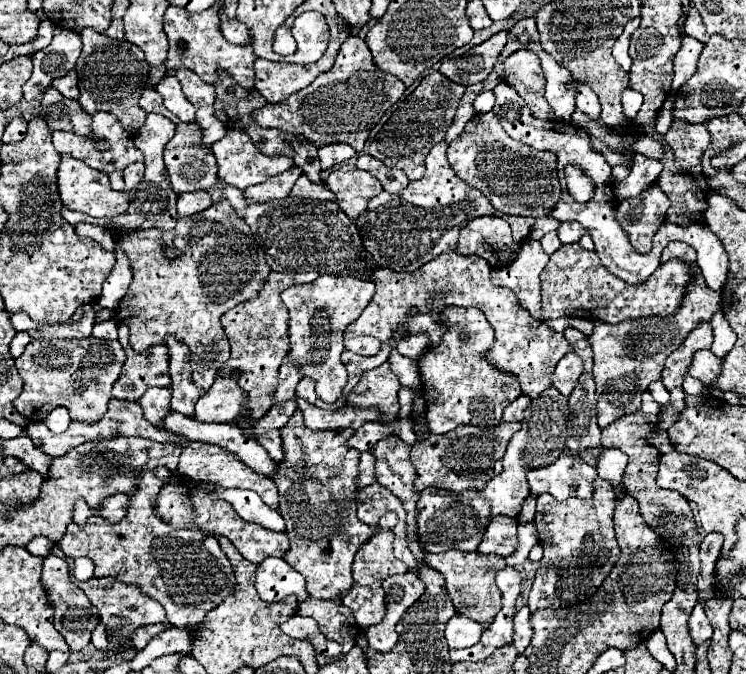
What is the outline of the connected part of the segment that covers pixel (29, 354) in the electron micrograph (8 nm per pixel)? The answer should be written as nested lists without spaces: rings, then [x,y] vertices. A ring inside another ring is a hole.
[[[93,337],[31,341],[25,353],[15,359],[15,367],[25,385],[21,395],[13,401],[13,407],[31,423],[43,421],[55,407],[65,407],[75,421],[97,421],[107,411],[107,403],[113,397],[111,387],[119,379],[123,361],[125,351],[119,341],[105,343]]]

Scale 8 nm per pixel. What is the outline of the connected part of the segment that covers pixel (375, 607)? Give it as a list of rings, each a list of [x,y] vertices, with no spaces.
[[[389,529],[377,531],[377,535],[373,535],[373,539],[369,539],[369,543],[361,547],[361,551],[357,551],[353,563],[353,587],[349,595],[343,599],[343,605],[347,605],[353,611],[355,621],[361,629],[377,625],[385,617],[385,595],[383,595],[381,581],[393,573],[405,573],[405,571],[409,571],[405,563],[401,563],[393,555],[393,531]]]

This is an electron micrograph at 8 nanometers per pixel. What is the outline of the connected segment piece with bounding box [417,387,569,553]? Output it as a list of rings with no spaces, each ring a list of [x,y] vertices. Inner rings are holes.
[[[547,387],[537,399],[529,403],[525,409],[525,419],[521,421],[521,429],[511,437],[505,453],[505,471],[493,477],[483,491],[465,491],[465,493],[447,493],[435,487],[421,491],[417,501],[417,535],[419,543],[427,553],[441,553],[449,549],[459,551],[477,551],[485,527],[497,515],[517,517],[525,497],[529,495],[529,487],[525,483],[525,471],[533,467],[543,467],[553,463],[565,451],[567,439],[567,415],[569,403],[567,397],[561,395],[559,389]]]

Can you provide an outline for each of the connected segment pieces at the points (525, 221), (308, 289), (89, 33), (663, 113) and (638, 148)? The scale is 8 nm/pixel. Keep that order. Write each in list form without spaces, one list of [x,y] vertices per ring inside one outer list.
[[[501,215],[513,229],[513,239],[517,239],[517,243],[521,243],[527,239],[530,233],[531,225],[534,223],[534,219],[531,217],[519,217],[519,216],[509,216]]]
[[[321,275],[309,285],[295,285],[281,293],[289,309],[289,341],[291,351],[287,357],[297,359],[301,373],[317,383],[317,395],[325,403],[335,403],[347,383],[347,371],[339,361],[343,347],[343,331],[353,323],[373,297],[375,285],[371,281],[355,279],[349,275]]]
[[[83,29],[81,41],[83,41],[83,51],[81,51],[81,55],[77,59],[77,67],[75,67],[75,71],[79,75],[81,107],[89,115],[93,115],[97,111],[107,111],[111,115],[117,115],[121,119],[123,127],[131,135],[137,135],[137,131],[143,127],[145,115],[147,115],[139,107],[141,91],[147,87],[147,79],[149,79],[149,63],[145,63],[143,51],[129,41],[115,41],[93,29]]]
[[[671,101],[665,103],[665,107],[659,111],[659,117],[657,117],[657,133],[665,133],[671,125]]]
[[[645,135],[645,137],[639,137],[635,141],[635,153],[643,153],[647,157],[655,157],[655,159],[663,159],[663,143]]]

